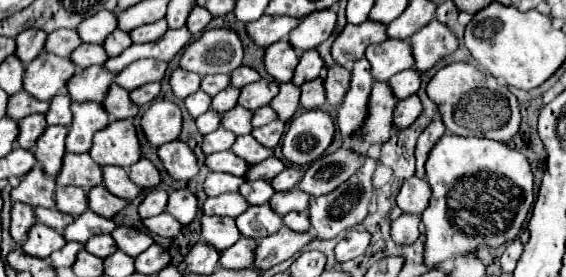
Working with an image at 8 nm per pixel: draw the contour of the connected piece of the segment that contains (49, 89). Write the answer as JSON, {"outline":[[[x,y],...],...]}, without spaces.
{"outline":[[[41,52],[31,64],[25,66],[23,90],[37,100],[51,100],[63,92],[67,80],[75,74],[75,64],[69,58],[59,58],[49,52]]]}

